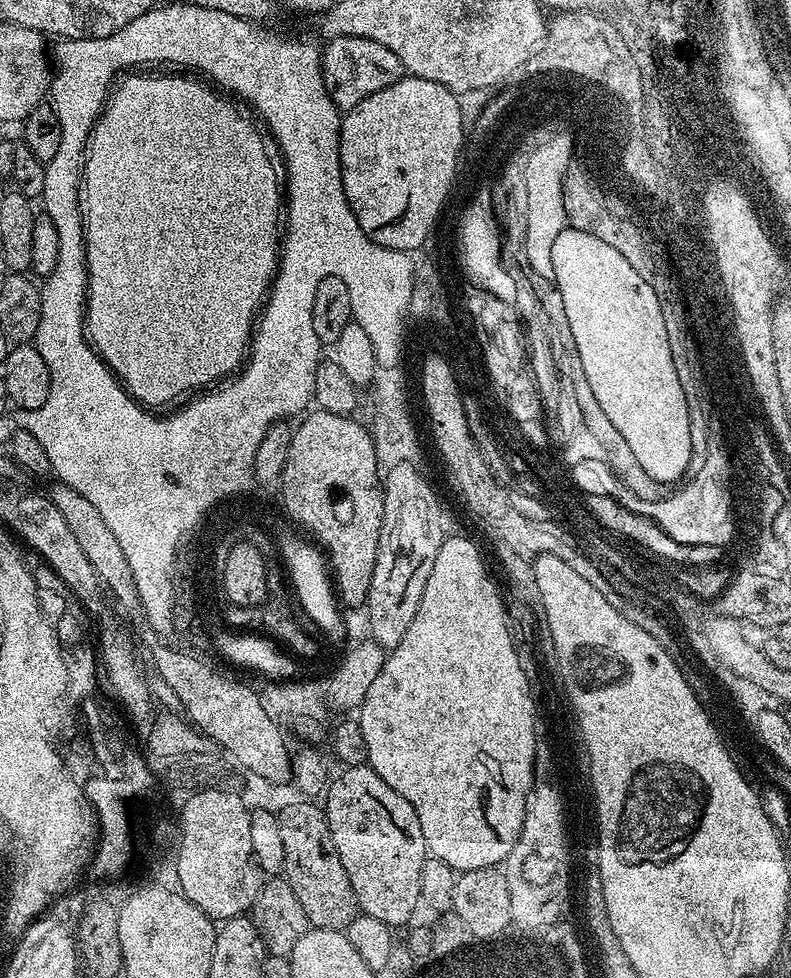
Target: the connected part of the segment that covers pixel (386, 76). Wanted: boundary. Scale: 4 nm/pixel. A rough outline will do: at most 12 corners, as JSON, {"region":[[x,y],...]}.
{"region":[[334,36],[320,65],[337,108],[386,90],[405,75],[394,50]]}

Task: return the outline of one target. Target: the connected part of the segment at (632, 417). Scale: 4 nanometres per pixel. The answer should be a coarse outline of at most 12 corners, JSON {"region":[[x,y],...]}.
{"region":[[553,244],[590,396],[666,485],[694,459],[662,306],[615,244]]}

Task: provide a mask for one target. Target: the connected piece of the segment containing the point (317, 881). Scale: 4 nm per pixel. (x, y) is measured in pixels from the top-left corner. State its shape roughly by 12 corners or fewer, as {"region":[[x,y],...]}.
{"region":[[323,807],[276,812],[282,876],[312,928],[344,930],[356,895]]}

